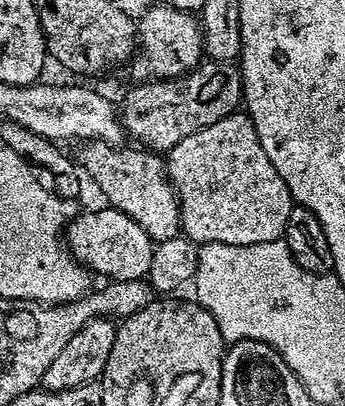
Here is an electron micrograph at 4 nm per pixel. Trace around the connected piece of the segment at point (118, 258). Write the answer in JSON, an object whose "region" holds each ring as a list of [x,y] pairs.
{"region":[[[101,207],[95,213],[79,212],[65,226],[64,241],[78,262],[87,269],[98,273],[102,279],[110,281],[140,281],[149,274],[152,267],[155,242],[150,236],[124,211]]]}

